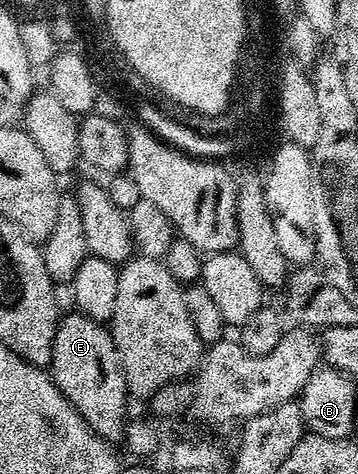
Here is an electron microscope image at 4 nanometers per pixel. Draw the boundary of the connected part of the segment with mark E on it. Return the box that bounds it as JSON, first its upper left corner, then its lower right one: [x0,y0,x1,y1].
[50,314,130,442]

